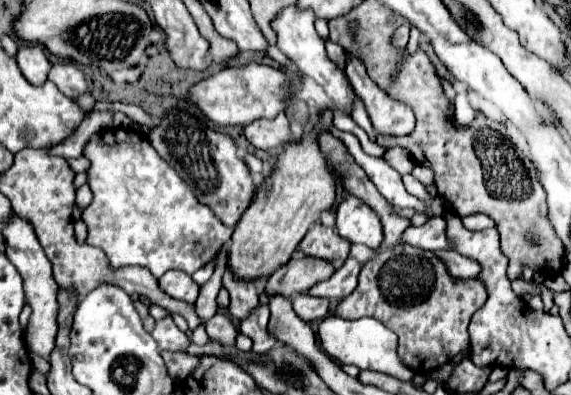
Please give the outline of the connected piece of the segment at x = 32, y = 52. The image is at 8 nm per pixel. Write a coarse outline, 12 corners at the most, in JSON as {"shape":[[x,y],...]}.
{"shape":[[24,44],[18,68],[36,86],[46,82],[50,60],[42,46]]}

